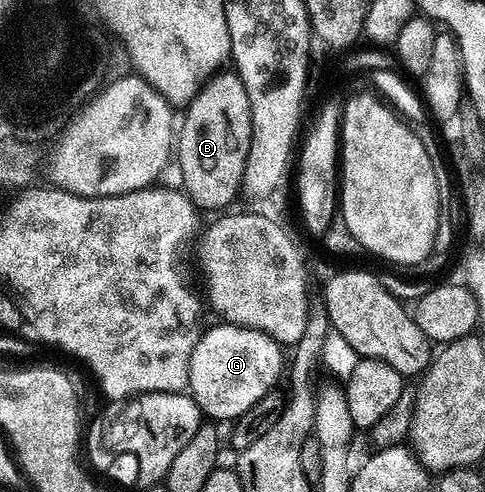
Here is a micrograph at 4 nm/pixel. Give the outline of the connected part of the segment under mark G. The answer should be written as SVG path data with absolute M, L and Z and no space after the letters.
M218 322L211 329L200 335L199 341L193 346L193 354L189 358L189 378L187 388L200 413L212 421L227 420L234 422L243 416L261 398L265 398L276 387L279 375L284 375L285 360L283 364L284 349L276 340L263 332L252 328L242 328L236 324Z

